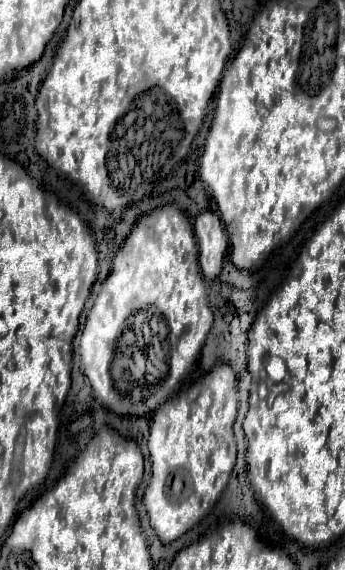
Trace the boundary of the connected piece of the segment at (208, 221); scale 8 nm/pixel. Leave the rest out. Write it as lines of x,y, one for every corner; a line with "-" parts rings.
206,211
196,217
194,223
194,233
198,239
198,249
200,249
200,267
204,277
212,283
218,281
226,249
228,249
228,235
224,231
224,225
214,211

